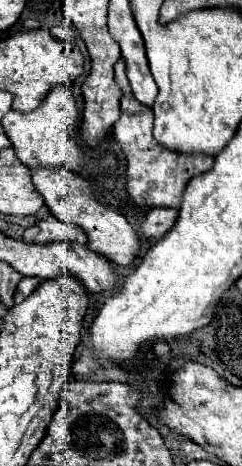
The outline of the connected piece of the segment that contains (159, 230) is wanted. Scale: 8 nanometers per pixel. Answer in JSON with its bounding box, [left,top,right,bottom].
[142,209,178,239]

